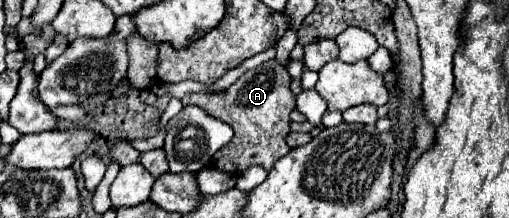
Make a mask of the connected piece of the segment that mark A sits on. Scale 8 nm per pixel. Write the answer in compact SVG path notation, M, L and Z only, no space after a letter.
M268 60L262 66L248 70L242 74L228 90L218 92L216 96L200 94L200 92L188 92L182 98L182 104L196 104L204 108L208 114L224 120L232 126L234 138L232 144L226 144L216 152L212 158L212 166L230 174L240 174L246 168L260 164L266 170L272 168L272 164L288 154L290 146L286 144L286 134L290 132L290 112L296 106L296 96L290 90L290 74L286 66L278 64L278 60Z

